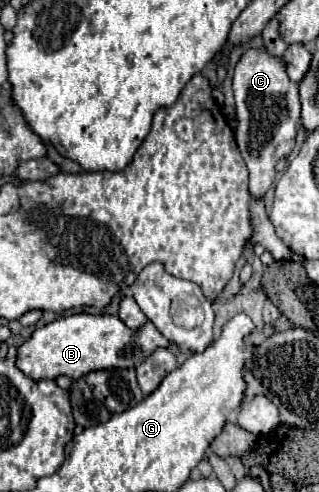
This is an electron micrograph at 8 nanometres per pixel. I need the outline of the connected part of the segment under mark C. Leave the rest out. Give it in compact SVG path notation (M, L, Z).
M249 49L237 63L235 67L235 77L233 77L233 93L235 93L235 103L237 103L237 129L235 129L235 139L239 145L239 151L249 167L249 193L251 193L251 225L253 225L253 243L263 245L267 251L273 253L275 259L289 259L291 249L277 237L273 223L269 221L265 213L265 193L273 185L275 179L275 165L281 157L287 157L293 147L295 147L295 135L299 131L299 113L301 113L301 101L299 101L299 91L297 83L293 83L287 73L285 65L279 57L269 55L267 51L257 51Z

